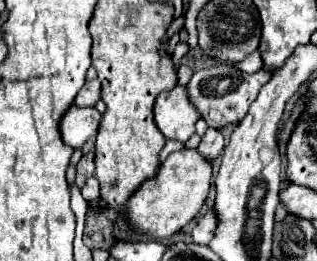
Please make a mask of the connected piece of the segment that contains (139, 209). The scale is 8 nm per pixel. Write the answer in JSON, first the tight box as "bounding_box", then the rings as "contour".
{"bounding_box":[127,148,213,238],"contour":[[[183,148],[179,152],[173,152],[161,164],[157,176],[153,180],[147,180],[127,202],[129,224],[137,232],[151,234],[155,238],[167,238],[179,232],[201,212],[209,196],[211,176],[213,176],[213,164],[203,154],[199,154],[199,150]]]}

